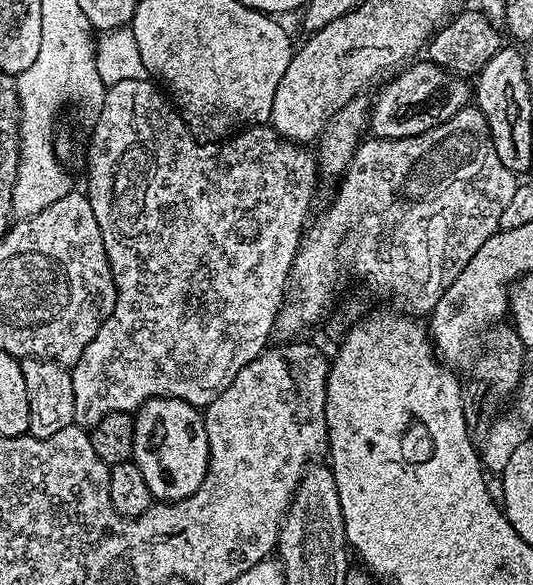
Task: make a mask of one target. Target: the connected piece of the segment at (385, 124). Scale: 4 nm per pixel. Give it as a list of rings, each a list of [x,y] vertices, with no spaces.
[[[414,61],[393,77],[390,77],[388,79],[390,82],[378,92],[377,99],[375,97],[372,99],[368,129],[368,133],[372,137],[406,138],[407,136],[419,136],[419,132],[427,132],[431,128],[451,120],[451,116],[455,116],[455,112],[470,105],[470,83],[468,86],[465,83],[468,81],[464,77],[450,74],[449,71],[439,68],[434,62]]]

